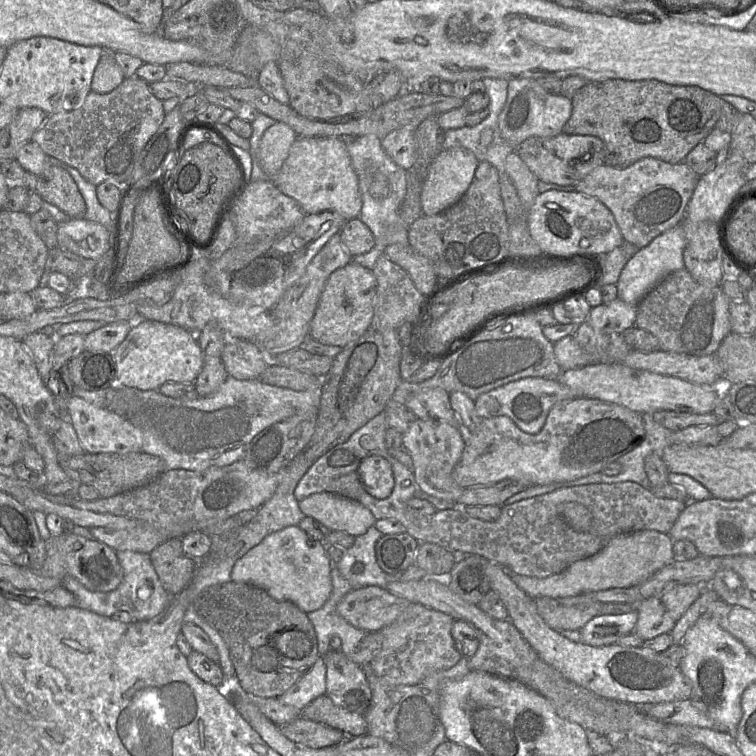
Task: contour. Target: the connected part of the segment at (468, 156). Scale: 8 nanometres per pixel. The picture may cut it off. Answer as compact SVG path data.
M462 147L442 150L429 166L422 185L420 203L423 216L439 214L456 204L469 188L479 161L475 155Z

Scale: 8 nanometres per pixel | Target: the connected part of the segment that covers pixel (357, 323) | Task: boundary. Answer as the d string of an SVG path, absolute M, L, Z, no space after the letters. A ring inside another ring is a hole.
M353 261L331 273L320 296L309 327L309 337L331 346L346 347L358 340L369 328L373 318L373 298L376 294L377 281L372 270Z

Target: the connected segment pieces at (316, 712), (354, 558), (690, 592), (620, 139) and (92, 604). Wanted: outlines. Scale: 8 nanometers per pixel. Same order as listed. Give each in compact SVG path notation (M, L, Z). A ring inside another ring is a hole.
M326 694L317 697L300 711L308 720L338 729L350 737L367 735L368 725L363 714L336 705Z
M370 527L365 534L355 537L354 544L346 550L340 562L332 563L353 589L386 587L390 575L380 568L375 556L376 543L382 536L376 527Z
M671 582L665 586L659 598L670 616L678 621L697 600L704 586Z
M606 79L589 81L571 98L572 113L563 127L563 133L592 135L604 143L604 164L626 168L645 157L654 157L670 164L683 162L687 154L709 133L719 129L731 133L741 114L720 96L698 86L673 85L662 81Z
M124 550L116 551L116 556L123 570L123 579L116 589L108 592L90 591L69 575L61 580L61 587L73 594L79 608L106 617L111 617L118 611L125 611L131 615L133 621L145 621L162 613L171 603L173 596L163 588L150 555Z

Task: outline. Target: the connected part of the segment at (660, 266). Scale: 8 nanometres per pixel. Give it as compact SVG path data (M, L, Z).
M679 224L654 238L647 246L639 249L625 264L616 283L618 298L632 306L642 299L669 274L685 268L683 252L686 245L685 231Z

